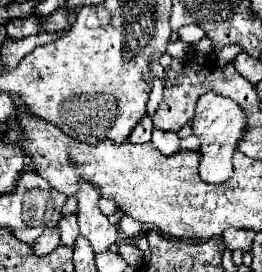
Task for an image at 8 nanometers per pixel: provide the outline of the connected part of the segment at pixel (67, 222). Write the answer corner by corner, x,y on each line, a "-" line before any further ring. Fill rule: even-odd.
67,215
65,219
61,219
59,229
61,229
61,245
73,247
73,245
75,245
75,239
79,237
77,217
75,217
75,215

